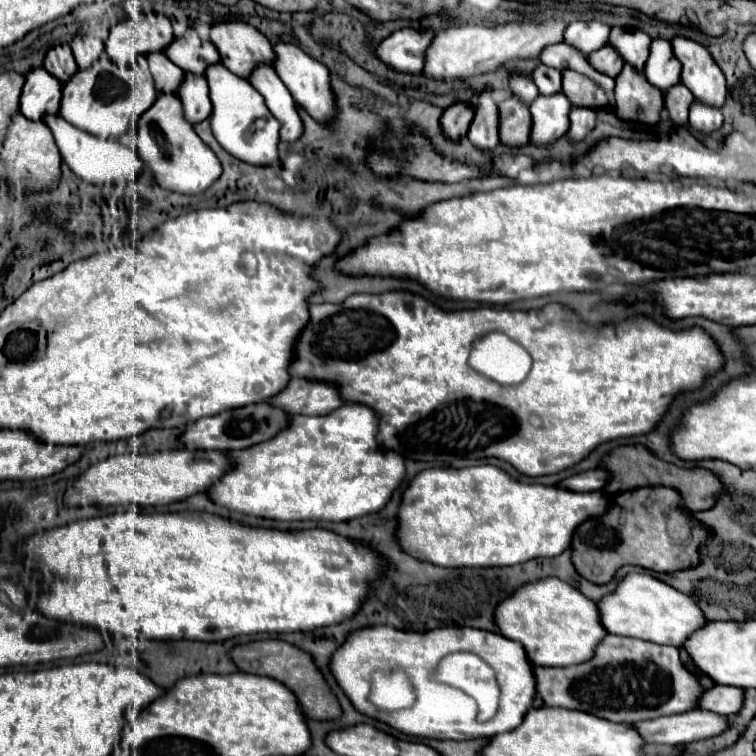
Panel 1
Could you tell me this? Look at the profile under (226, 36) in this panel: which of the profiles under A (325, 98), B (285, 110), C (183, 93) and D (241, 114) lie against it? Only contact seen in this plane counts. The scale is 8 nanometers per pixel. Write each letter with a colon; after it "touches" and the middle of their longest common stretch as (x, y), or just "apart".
A: touches (274, 53)
B: touches (254, 63)
C: apart
D: touches (231, 70)

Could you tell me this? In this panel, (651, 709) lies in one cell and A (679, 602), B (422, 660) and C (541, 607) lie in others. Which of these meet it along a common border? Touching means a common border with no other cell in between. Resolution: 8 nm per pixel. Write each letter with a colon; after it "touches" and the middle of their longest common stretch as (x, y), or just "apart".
A: touches (643, 640)
B: touches (533, 682)
C: touches (572, 664)

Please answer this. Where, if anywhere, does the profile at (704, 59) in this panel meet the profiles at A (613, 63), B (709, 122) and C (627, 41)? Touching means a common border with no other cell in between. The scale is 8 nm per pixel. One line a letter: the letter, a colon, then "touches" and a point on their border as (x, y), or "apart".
A: apart
B: touches (706, 103)
C: apart

